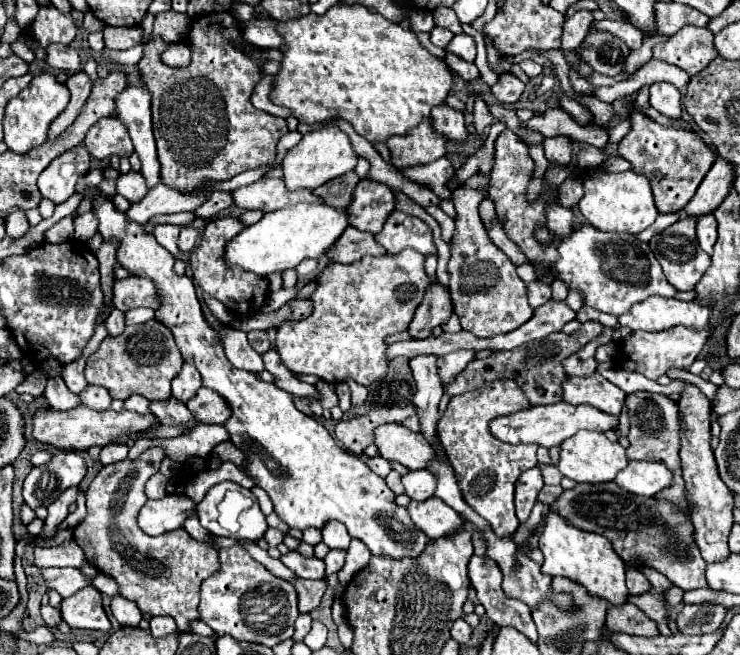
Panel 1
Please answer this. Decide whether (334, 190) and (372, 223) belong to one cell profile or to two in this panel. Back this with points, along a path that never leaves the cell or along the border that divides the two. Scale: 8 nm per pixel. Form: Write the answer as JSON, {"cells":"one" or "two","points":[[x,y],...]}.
{"cells":"two","points":[[347,209],[347,207],[352,203],[355,187],[358,186],[358,184],[361,182],[361,179]]}

